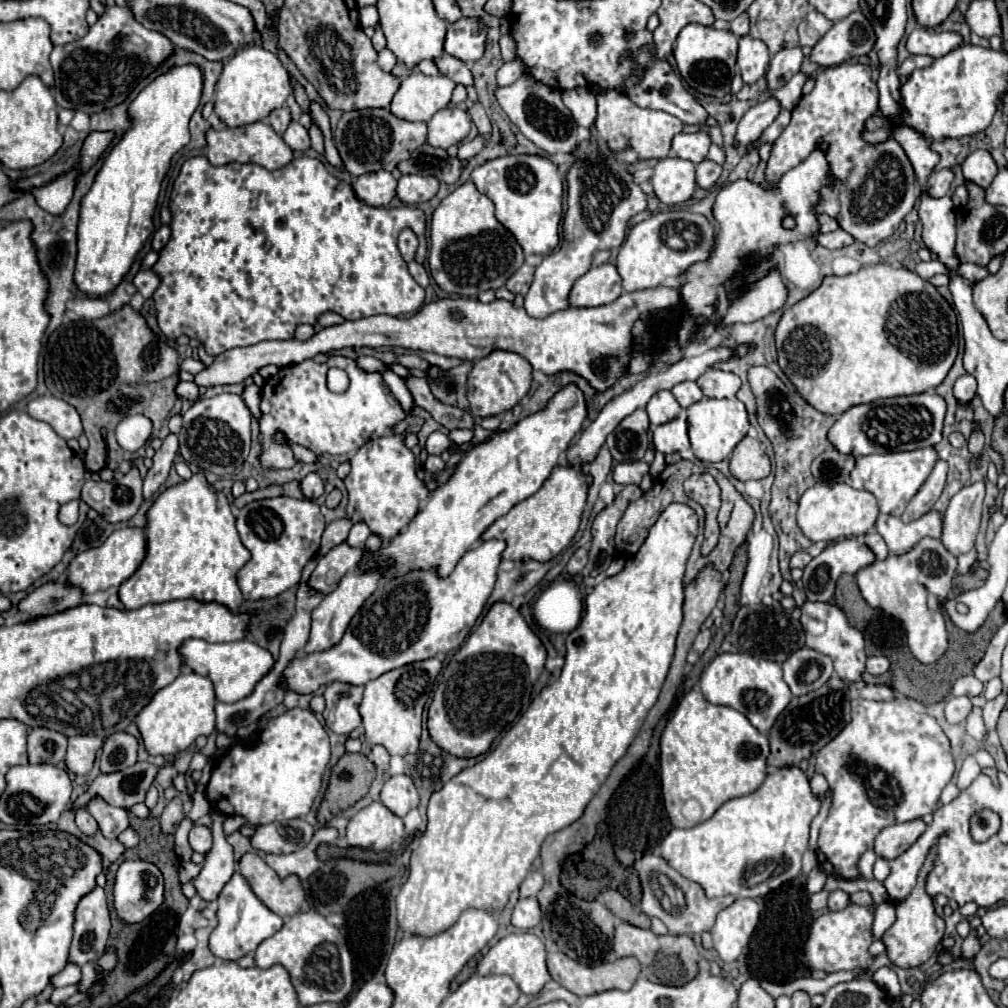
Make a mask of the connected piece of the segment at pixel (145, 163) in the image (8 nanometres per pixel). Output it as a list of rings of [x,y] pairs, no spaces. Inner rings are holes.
[[[198,66],[172,68],[148,84],[130,104],[132,128],[106,156],[90,192],[82,198],[78,224],[78,260],[74,280],[86,294],[106,296],[132,266],[136,254],[154,232],[152,214],[160,182],[168,172],[170,158],[188,144],[188,122],[198,108],[202,74]]]

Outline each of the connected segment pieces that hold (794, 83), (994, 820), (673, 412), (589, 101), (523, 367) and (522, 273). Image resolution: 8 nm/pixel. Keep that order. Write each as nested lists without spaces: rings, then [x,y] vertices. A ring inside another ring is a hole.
[[[798,72],[784,88],[780,88],[780,90],[774,90],[774,92],[764,92],[762,94],[762,98],[776,98],[778,102],[780,102],[780,106],[782,108],[786,108],[786,110],[792,110],[796,104],[798,104],[798,100],[800,100],[800,96],[802,96],[802,86],[804,86],[804,80],[806,80],[806,76],[802,74],[802,72]]]
[[[982,810],[978,816],[972,818],[972,836],[974,836],[974,840],[986,840],[998,828],[1000,828],[1000,818],[990,810]]]
[[[660,390],[650,398],[646,412],[648,412],[652,426],[660,426],[680,414],[680,404],[676,402],[676,398],[672,396],[670,390]]]
[[[574,88],[570,92],[562,92],[562,100],[566,108],[570,108],[578,126],[592,128],[596,124],[596,96],[588,88]]]
[[[492,352],[490,356],[476,360],[472,372],[468,374],[468,402],[470,414],[474,418],[490,418],[500,416],[512,410],[528,392],[532,384],[532,368],[528,360],[514,352]]]
[[[522,264],[506,282],[506,288],[514,294],[526,294],[530,284],[532,284],[532,278],[534,278],[534,266],[530,264]]]

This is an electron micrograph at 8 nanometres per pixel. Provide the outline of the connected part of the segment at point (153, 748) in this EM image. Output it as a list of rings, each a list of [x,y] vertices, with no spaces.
[[[188,672],[180,674],[172,684],[164,686],[154,694],[154,700],[138,714],[138,730],[142,734],[146,750],[156,756],[174,756],[176,752],[186,750],[198,736],[210,736],[216,724],[216,694],[210,678]]]

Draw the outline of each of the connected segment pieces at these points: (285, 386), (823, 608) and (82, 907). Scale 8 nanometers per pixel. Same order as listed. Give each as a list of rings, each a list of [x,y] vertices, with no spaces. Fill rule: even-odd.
[[[330,356],[326,364],[316,364],[312,360],[304,360],[298,366],[280,368],[276,376],[268,378],[262,386],[260,398],[260,436],[258,442],[262,446],[260,464],[262,468],[284,470],[296,464],[296,458],[288,446],[278,446],[272,440],[276,430],[282,430],[290,442],[296,442],[316,454],[348,454],[356,452],[362,444],[366,444],[374,434],[382,436],[388,428],[396,426],[406,418],[396,396],[384,384],[382,376],[376,372],[362,370],[356,360],[346,356]],[[330,366],[342,368],[348,378],[350,386],[342,394],[334,394],[326,386],[326,372]],[[280,420],[280,426],[274,424]]]
[[[806,600],[802,606],[802,618],[800,618],[804,632],[806,632],[806,646],[814,648],[826,656],[832,658],[836,674],[844,682],[858,682],[862,680],[862,674],[866,672],[866,652],[864,652],[864,636],[856,628],[848,624],[846,614],[842,608],[838,608],[832,602],[810,602]]]
[[[100,886],[90,890],[76,906],[74,940],[70,946],[70,962],[86,964],[104,954],[110,934],[110,912],[106,894]]]

